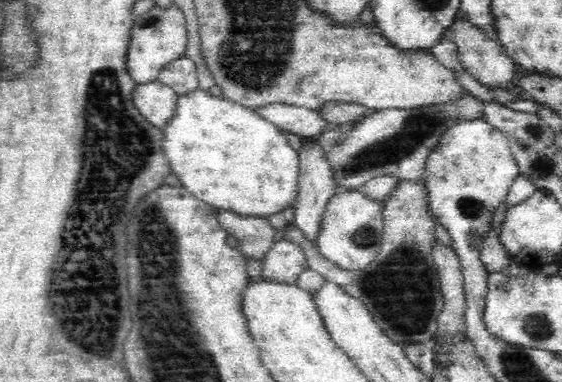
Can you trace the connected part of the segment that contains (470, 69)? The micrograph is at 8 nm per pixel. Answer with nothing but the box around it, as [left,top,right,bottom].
[448,18,515,91]

